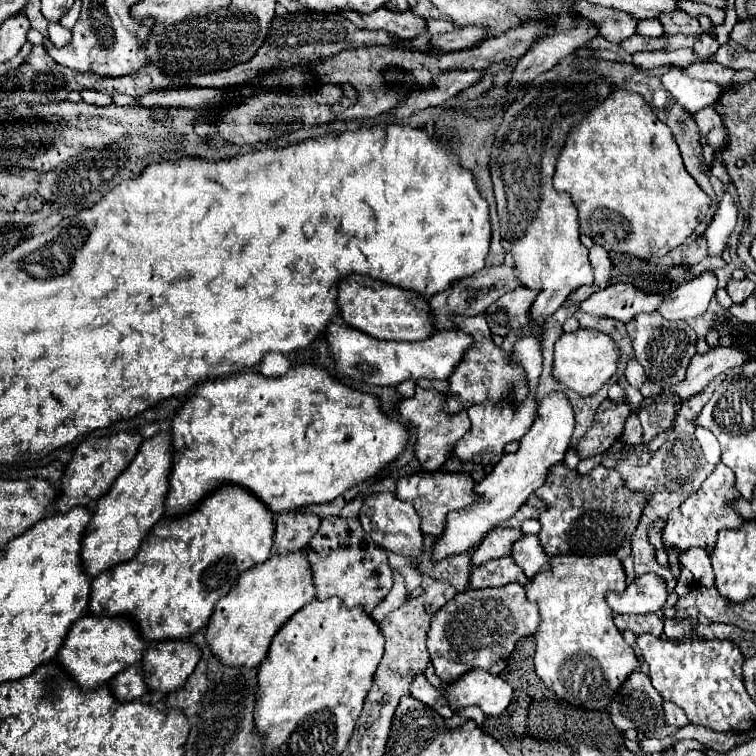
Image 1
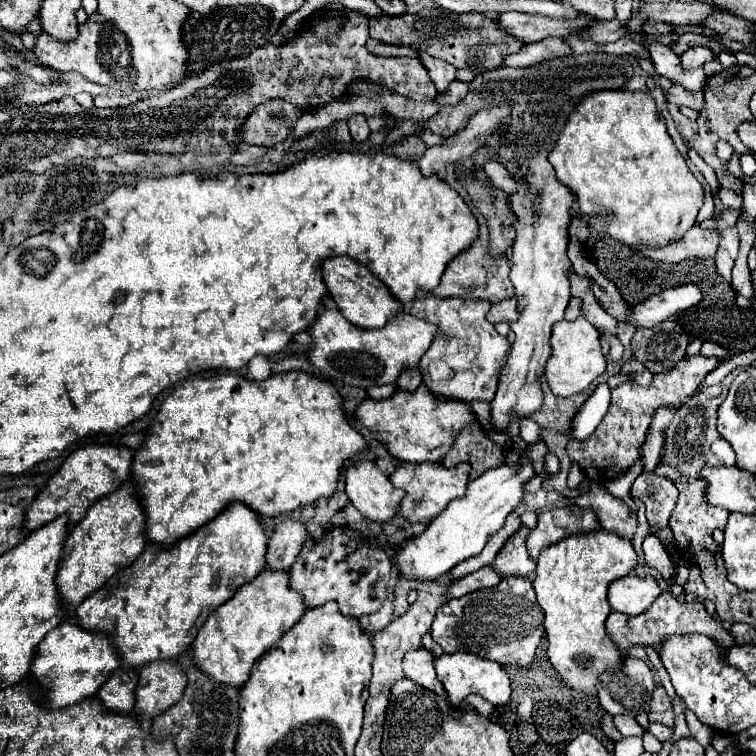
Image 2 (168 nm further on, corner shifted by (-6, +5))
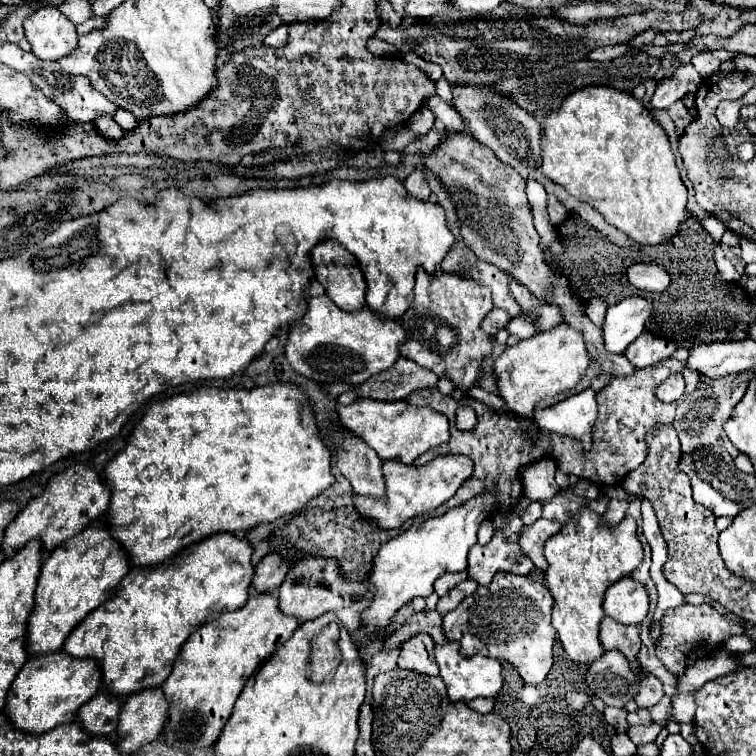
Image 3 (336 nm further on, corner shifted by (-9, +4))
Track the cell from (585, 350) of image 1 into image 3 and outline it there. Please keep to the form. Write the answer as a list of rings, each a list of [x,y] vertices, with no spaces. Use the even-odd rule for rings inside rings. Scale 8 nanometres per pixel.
[[[560,324],[552,330],[538,332],[528,340],[520,340],[518,344],[508,346],[494,360],[492,370],[496,374],[498,396],[504,400],[508,410],[520,416],[528,416],[528,412],[534,410],[534,404],[542,398],[572,390],[588,364],[590,358],[584,346],[584,338],[580,338],[580,332]]]

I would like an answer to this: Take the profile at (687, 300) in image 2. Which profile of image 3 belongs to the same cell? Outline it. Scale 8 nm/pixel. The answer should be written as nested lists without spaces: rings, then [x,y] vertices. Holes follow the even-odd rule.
[[[624,298],[616,306],[608,308],[602,324],[604,348],[612,354],[624,354],[628,344],[642,334],[650,312],[652,306],[648,306],[644,298]]]

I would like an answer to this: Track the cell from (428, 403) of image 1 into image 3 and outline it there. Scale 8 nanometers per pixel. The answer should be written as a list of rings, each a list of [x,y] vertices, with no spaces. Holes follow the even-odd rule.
[[[356,400],[350,406],[338,406],[338,420],[346,430],[372,446],[382,460],[398,460],[402,464],[412,464],[420,454],[442,442],[448,442],[450,438],[448,420],[444,418],[444,414],[428,406],[408,406],[404,400]]]

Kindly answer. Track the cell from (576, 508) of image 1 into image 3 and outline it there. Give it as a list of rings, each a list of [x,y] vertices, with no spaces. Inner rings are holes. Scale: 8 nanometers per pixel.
[[[536,520],[534,524],[530,526],[524,526],[522,532],[520,532],[520,538],[518,538],[518,544],[522,548],[522,552],[534,562],[534,566],[538,570],[546,570],[548,568],[548,562],[544,558],[544,542],[558,534],[560,532],[560,524],[558,522],[552,522],[552,520]]]

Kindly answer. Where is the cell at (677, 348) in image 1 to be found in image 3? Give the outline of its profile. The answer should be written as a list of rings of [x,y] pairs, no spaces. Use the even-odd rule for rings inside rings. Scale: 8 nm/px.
[[[644,332],[626,348],[624,356],[636,368],[646,368],[646,366],[654,366],[654,364],[670,358],[674,350],[676,350],[676,346],[672,346],[672,342]]]

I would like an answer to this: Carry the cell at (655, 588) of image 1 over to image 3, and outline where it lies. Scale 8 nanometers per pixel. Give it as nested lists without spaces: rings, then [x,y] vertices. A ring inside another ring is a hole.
[[[630,576],[614,582],[606,594],[602,608],[606,616],[620,624],[640,624],[648,614],[648,594],[644,586],[638,586]]]

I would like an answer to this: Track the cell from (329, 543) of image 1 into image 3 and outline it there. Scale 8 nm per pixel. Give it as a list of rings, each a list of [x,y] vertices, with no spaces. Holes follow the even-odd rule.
[[[304,558],[286,574],[278,590],[278,608],[282,614],[294,616],[298,622],[308,622],[326,612],[334,612],[344,628],[348,632],[354,632],[360,628],[360,612],[366,610],[370,598],[372,594],[368,592],[368,582],[346,580],[338,570],[336,560]]]

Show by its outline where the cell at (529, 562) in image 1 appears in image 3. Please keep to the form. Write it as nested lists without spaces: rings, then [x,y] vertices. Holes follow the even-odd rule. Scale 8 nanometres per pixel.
[[[510,518],[500,530],[494,530],[494,536],[486,546],[472,546],[466,568],[468,578],[476,580],[480,586],[486,586],[500,570],[528,574],[534,564],[518,546],[520,528],[520,518]]]

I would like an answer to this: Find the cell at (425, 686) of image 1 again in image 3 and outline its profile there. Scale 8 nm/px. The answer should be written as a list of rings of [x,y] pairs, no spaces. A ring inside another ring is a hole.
[[[420,632],[412,636],[410,640],[402,642],[400,656],[398,656],[398,668],[424,672],[428,676],[438,676],[438,664],[434,660],[434,642],[430,634]]]

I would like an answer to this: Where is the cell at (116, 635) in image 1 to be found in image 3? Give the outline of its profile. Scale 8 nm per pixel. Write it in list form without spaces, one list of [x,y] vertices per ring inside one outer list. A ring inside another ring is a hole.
[[[54,652],[46,656],[34,656],[26,660],[18,676],[14,678],[10,692],[6,696],[6,706],[2,712],[16,730],[28,734],[44,734],[60,724],[74,722],[76,712],[82,704],[92,700],[100,690],[100,670],[92,662],[76,662],[76,658],[64,656],[64,652]]]

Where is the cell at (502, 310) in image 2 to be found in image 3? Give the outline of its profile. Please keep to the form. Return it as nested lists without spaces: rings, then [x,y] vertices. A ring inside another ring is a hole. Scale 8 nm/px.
[[[494,308],[494,310],[490,310],[490,312],[486,314],[486,318],[482,320],[480,328],[482,328],[486,334],[490,334],[490,336],[496,336],[496,330],[500,330],[500,328],[506,328],[508,320],[510,320],[508,312],[504,312],[504,310],[500,310],[500,308]]]

